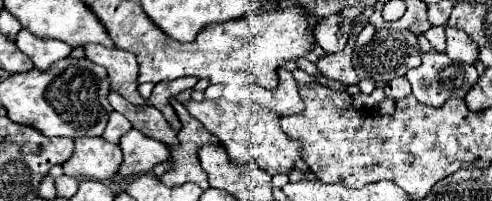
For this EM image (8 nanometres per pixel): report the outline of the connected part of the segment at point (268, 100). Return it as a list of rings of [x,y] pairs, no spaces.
[[[280,68],[276,74],[280,78],[278,88],[274,88],[268,94],[260,94],[258,96],[260,106],[270,108],[278,116],[288,116],[288,114],[302,112],[304,104],[302,104],[302,100],[298,96],[298,84],[294,82],[292,74],[288,70],[284,70],[284,68]]]

